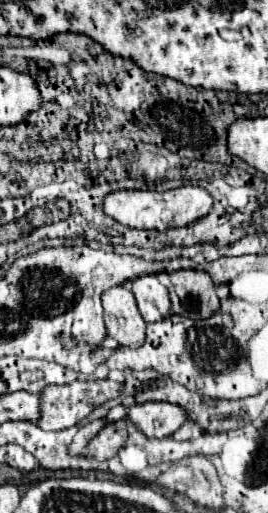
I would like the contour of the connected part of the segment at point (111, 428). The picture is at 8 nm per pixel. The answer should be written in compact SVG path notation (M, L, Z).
M119 420L115 424L105 426L103 430L97 432L97 436L87 444L89 458L95 460L109 460L117 454L117 450L125 444L127 440L127 422Z

